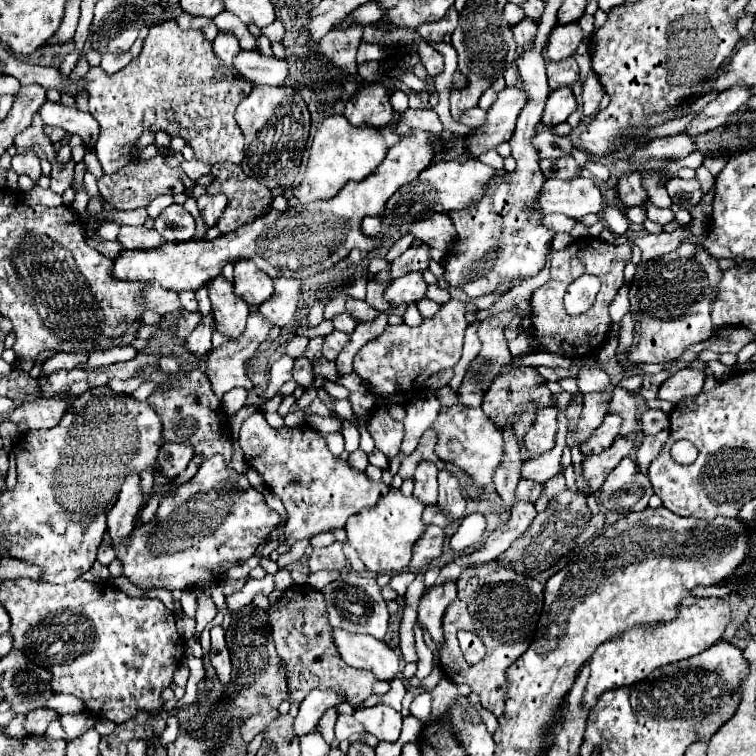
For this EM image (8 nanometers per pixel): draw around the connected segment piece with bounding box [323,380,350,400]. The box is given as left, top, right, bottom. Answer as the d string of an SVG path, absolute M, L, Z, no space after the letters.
M326 380L323 383L323 388L336 399L347 399L350 396L350 392L341 385L337 385L334 382Z

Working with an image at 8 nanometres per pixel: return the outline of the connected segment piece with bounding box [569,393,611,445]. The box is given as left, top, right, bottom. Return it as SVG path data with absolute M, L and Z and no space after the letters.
M587 393L585 395L581 417L579 417L575 429L569 433L571 445L583 443L603 423L609 401L611 401L611 393Z

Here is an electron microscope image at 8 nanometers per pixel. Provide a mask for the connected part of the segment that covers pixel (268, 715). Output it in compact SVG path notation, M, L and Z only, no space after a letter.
M263 697L261 699L261 713L259 715L253 715L253 717L249 717L247 721L243 721L241 723L241 739L249 745L253 739L255 739L255 735L259 735L275 717L277 717L279 713L275 711L275 709L271 709L271 705L269 705L269 701Z

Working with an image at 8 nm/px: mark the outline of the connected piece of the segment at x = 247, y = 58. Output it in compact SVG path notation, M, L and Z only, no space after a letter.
M239 51L235 67L245 79L259 85L283 85L289 75L289 67L283 59L269 59L253 51Z

